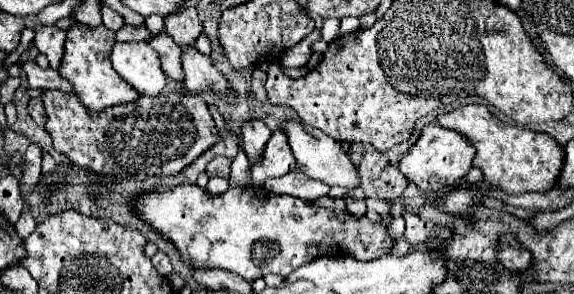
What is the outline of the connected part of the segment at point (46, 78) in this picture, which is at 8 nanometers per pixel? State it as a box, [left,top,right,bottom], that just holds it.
[20,63,72,93]

